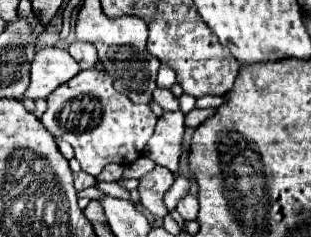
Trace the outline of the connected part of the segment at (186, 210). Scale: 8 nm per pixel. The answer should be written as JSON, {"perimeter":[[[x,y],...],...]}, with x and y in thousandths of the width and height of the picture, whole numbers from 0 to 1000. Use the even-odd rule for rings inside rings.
{"perimeter":[[[601,823],[595,848],[576,848],[569,890],[576,890],[576,907],[582,907],[595,932],[633,924],[633,899],[640,899],[640,848],[633,848],[633,831],[627,831],[627,823]]]}

